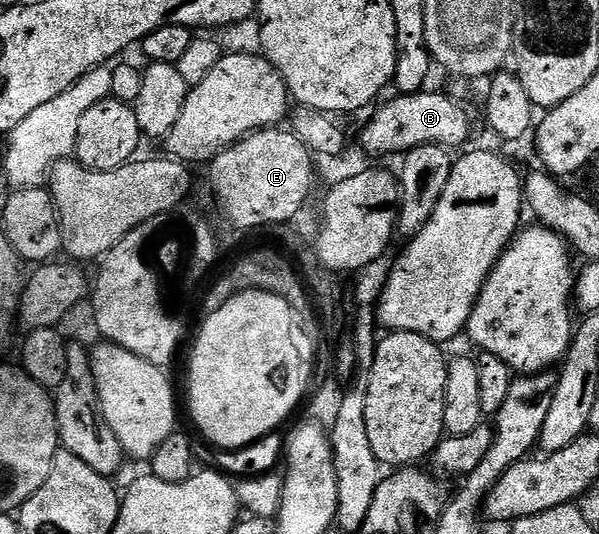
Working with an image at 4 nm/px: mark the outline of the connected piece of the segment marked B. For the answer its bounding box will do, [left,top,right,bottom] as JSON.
[359,92,471,155]

